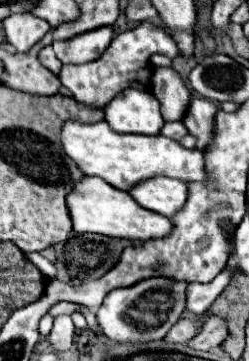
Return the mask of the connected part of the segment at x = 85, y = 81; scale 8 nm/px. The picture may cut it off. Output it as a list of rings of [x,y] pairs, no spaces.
[[[139,25],[131,31],[119,33],[103,57],[97,61],[85,63],[85,65],[63,65],[61,69],[61,83],[73,93],[73,99],[95,109],[103,109],[117,93],[123,89],[141,89],[141,91],[151,91],[151,75],[153,75],[153,65],[151,65],[151,55],[161,53],[167,57],[177,57],[179,51],[175,49],[175,43],[163,33],[161,29],[151,29],[151,25]]]

